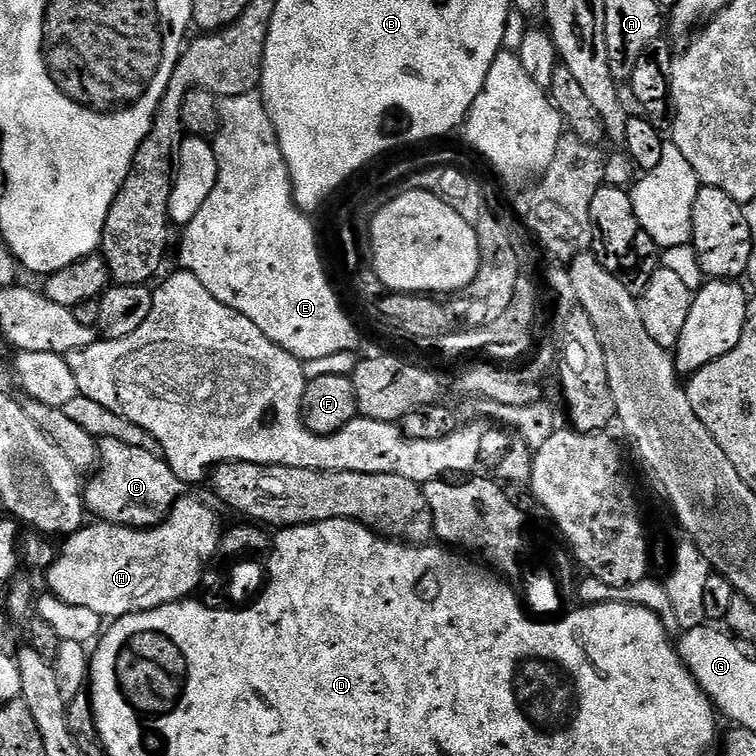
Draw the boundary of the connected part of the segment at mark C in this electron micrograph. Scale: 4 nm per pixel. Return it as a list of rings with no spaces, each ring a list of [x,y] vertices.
[[[114,438],[99,441],[100,463],[91,473],[84,489],[84,502],[89,513],[92,512],[97,521],[105,524],[123,524],[125,528],[147,530],[163,524],[172,507],[180,501],[182,482],[174,474],[163,455],[155,456],[150,450],[138,450],[138,446],[126,446],[126,442],[118,442]]]

